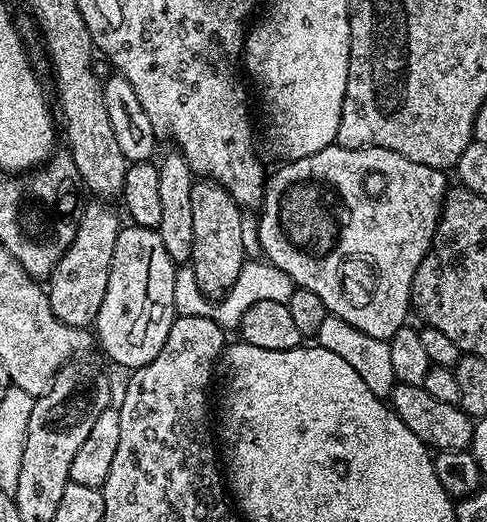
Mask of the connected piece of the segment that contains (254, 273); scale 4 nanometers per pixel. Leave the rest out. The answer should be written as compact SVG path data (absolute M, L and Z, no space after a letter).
M250 258L246 261L243 269L239 269L239 277L235 281L235 285L216 302L211 301L209 296L203 294L199 289L192 266L178 266L175 277L174 312L187 317L212 317L223 328L237 329L240 328L247 309L251 309L251 305L256 305L258 301L288 303L291 293L295 290L295 284L291 281L291 277L287 277L287 273L283 273L283 269L279 269L274 263L257 259Z

